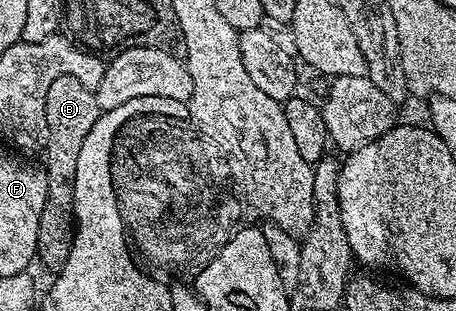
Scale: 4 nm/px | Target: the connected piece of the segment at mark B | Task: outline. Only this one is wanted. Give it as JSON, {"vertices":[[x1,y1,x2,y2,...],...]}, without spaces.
{"vertices":[[62,75,50,83,44,100,44,128,46,144,42,168,48,174,48,198,42,207,42,219,38,219,38,243,36,257,46,268,58,271,70,255,74,236,72,211,72,184,78,167,78,151,82,151,82,139,94,127,102,110,98,107,95,92,79,76]]}

